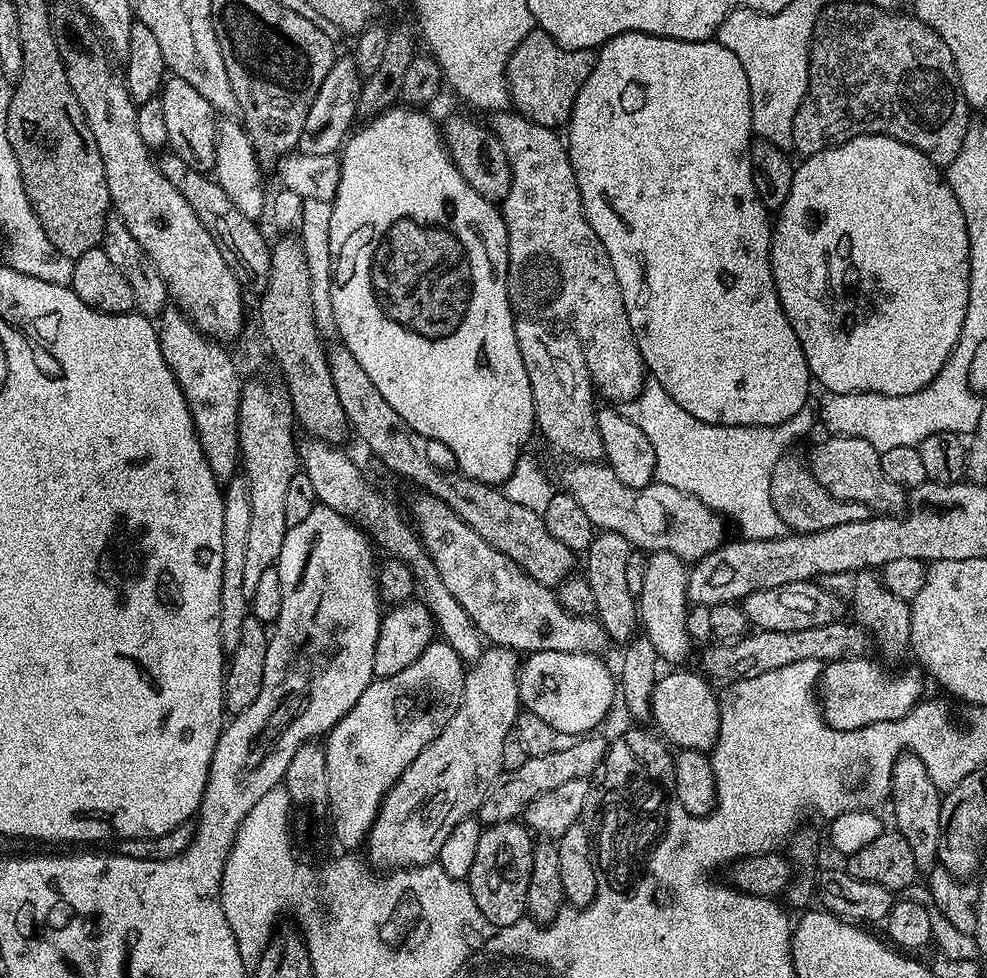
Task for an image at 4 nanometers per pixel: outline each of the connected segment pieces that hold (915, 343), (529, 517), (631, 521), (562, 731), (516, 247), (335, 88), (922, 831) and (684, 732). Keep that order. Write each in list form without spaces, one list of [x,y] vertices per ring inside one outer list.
[[[855,136],[835,144],[832,148],[822,150],[813,156],[803,157],[795,165],[792,173],[792,185],[786,202],[778,210],[772,230],[772,277],[776,283],[776,293],[782,302],[782,310],[786,318],[790,318],[790,326],[794,326],[794,334],[798,334],[798,342],[802,346],[802,354],[806,354],[808,370],[813,381],[816,380],[824,387],[825,393],[837,392],[838,394],[850,394],[851,392],[877,392],[887,396],[901,396],[902,394],[914,394],[922,390],[942,370],[946,358],[950,358],[950,350],[958,342],[958,334],[962,334],[962,318],[966,318],[966,302],[970,298],[970,238],[966,230],[966,218],[962,218],[962,206],[958,206],[958,198],[954,198],[954,190],[950,190],[945,173],[937,168],[936,164],[926,154],[914,150],[914,146],[906,146],[906,142],[898,142],[889,136]]]
[[[342,343],[333,344],[333,348],[329,347],[326,352],[330,378],[334,378],[338,402],[342,402],[342,410],[346,410],[348,427],[360,435],[361,442],[390,471],[424,488],[420,490],[427,495],[446,502],[446,506],[450,506],[450,510],[454,510],[454,514],[462,518],[462,522],[466,522],[466,526],[470,526],[478,538],[486,538],[494,550],[502,550],[502,554],[506,554],[506,558],[510,558],[510,562],[518,565],[523,572],[530,574],[534,582],[555,589],[557,584],[577,571],[577,553],[572,552],[570,546],[562,546],[562,542],[558,542],[558,538],[546,530],[543,515],[520,506],[518,502],[512,502],[499,487],[472,480],[456,470],[447,472],[434,461],[428,460],[429,441],[418,434],[418,430],[410,427],[398,414],[398,410],[386,402],[386,398],[382,398],[382,393],[374,386],[374,382],[370,382],[366,370],[358,366],[354,354],[350,354],[350,350],[346,350]]]
[[[576,462],[571,466],[573,468],[564,472],[563,487],[590,517],[592,527],[622,534],[633,549],[648,554],[669,552],[679,560],[695,562],[725,543],[725,521],[720,513],[707,508],[696,496],[659,482],[644,488],[631,488],[623,484],[604,462]]]
[[[534,652],[531,653],[521,663],[520,666],[520,703],[523,705],[525,709],[529,712],[533,712],[534,714],[538,714],[538,718],[542,718],[542,722],[550,722],[550,726],[554,729],[557,734],[564,738],[580,738],[585,734],[592,734],[597,731],[596,728],[600,723],[603,722],[604,719],[608,716],[608,711],[612,708],[612,703],[617,703],[618,700],[618,680],[614,675],[613,669],[612,672],[607,668],[606,665],[600,661],[601,657],[599,655],[593,654],[591,652]]]
[[[515,110],[491,113],[490,120],[492,120],[490,121],[492,133],[498,138],[498,142],[502,142],[502,150],[506,150],[506,158],[510,162],[510,170],[512,171],[510,190],[506,194],[506,198],[502,201],[502,215],[506,222],[506,230],[508,231],[508,300],[517,313],[544,314],[540,312],[553,312],[558,319],[568,320],[569,326],[567,325],[567,327],[570,329],[571,335],[575,336],[576,341],[582,346],[582,350],[584,351],[586,366],[588,367],[588,372],[592,375],[592,383],[595,391],[599,395],[601,392],[608,399],[605,401],[608,402],[616,402],[612,400],[621,400],[621,402],[633,400],[644,389],[646,379],[644,359],[638,350],[638,342],[634,338],[634,330],[630,330],[630,318],[626,314],[626,306],[622,302],[622,290],[618,286],[618,278],[614,274],[614,266],[610,262],[610,254],[606,250],[606,246],[602,246],[598,234],[594,234],[594,230],[584,213],[582,198],[580,197],[580,191],[574,178],[574,170],[570,166],[567,143],[562,139],[561,133],[557,129],[538,126]]]
[[[337,57],[326,74],[325,81],[318,88],[309,113],[306,114],[305,125],[299,134],[297,151],[308,155],[330,155],[336,154],[344,146],[357,119],[358,98],[363,81],[353,57]]]
[[[901,754],[894,762],[892,771],[892,790],[890,805],[892,816],[896,819],[895,831],[906,838],[910,850],[914,853],[914,862],[917,869],[931,870],[937,867],[942,837],[940,835],[940,802],[941,789],[934,786],[926,766],[911,754]]]
[[[668,670],[656,681],[652,691],[651,723],[655,731],[673,749],[698,750],[711,753],[712,747],[718,742],[720,733],[720,701],[718,692],[711,688],[713,685],[699,671],[680,672],[684,670]]]

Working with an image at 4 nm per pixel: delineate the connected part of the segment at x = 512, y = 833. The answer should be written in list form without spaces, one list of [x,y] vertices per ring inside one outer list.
[[[516,820],[489,824],[483,829],[466,883],[472,891],[474,902],[478,902],[478,910],[482,910],[482,914],[490,923],[510,926],[525,919],[528,907],[526,890],[530,890],[533,847],[533,833]]]

